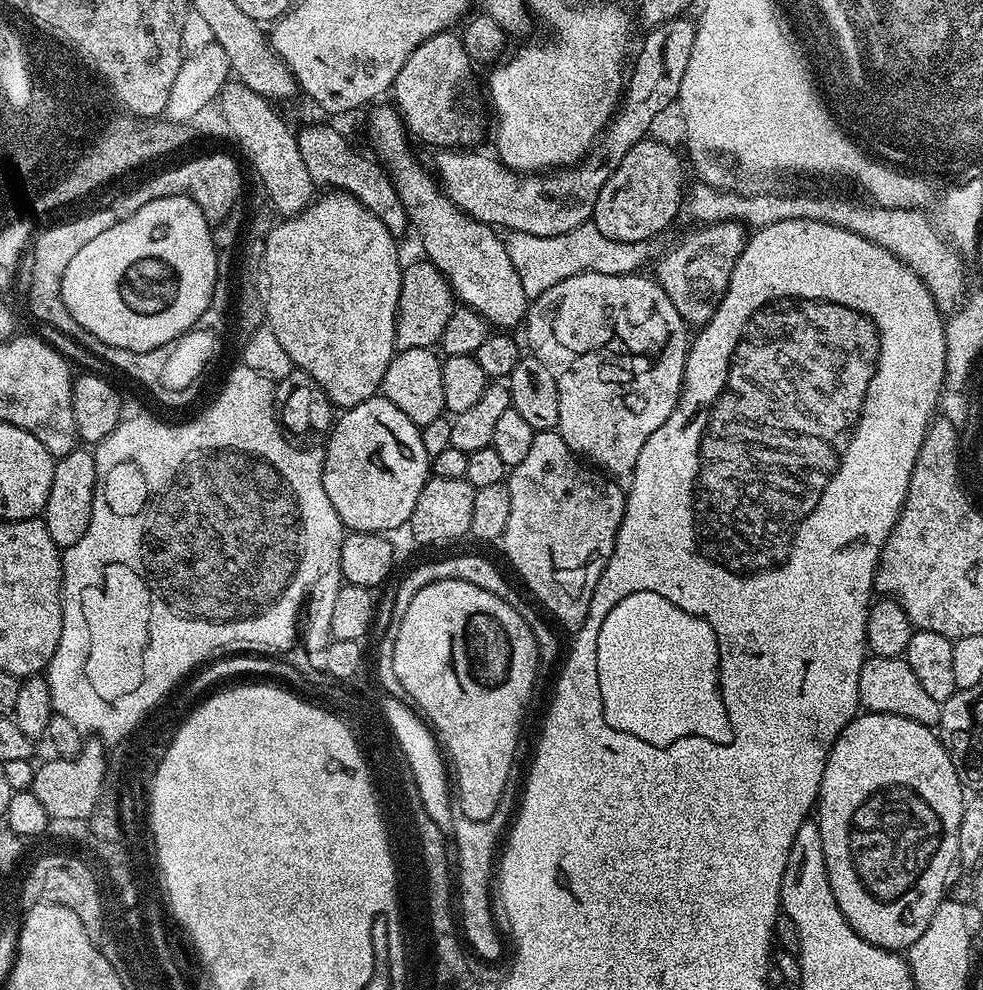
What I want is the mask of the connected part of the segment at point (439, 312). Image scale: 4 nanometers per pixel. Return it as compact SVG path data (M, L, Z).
M427 258L419 259L409 268L407 265L400 274L400 297L396 311L396 346L400 350L439 345L442 330L446 330L450 314L454 314L458 306L447 278Z

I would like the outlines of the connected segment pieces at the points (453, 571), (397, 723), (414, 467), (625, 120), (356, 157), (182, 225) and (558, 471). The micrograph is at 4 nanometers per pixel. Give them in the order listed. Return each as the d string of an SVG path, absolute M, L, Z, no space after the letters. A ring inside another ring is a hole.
M472 552L466 553L465 556L444 556L441 560L428 560L425 564L420 564L417 568L410 569L409 572L401 578L400 585L397 586L396 593L392 596L391 623L393 625L400 624L402 618L406 618L406 609L409 608L414 594L418 594L418 590L422 590L426 586L430 586L439 580L461 580L462 582L470 582L474 586L478 586L482 590L486 590L490 594L502 598L507 604L511 604L512 609L514 609L514 611L532 628L532 633L536 639L536 648L540 651L540 661L536 667L536 688L542 690L544 687L546 687L545 689L549 687L550 681L554 676L554 669L558 664L558 657L561 655L560 644L556 641L556 636L552 633L551 626L544 624L545 617L541 615L539 611L536 613L535 610L532 609L506 581L504 581L503 574L484 556L475 556ZM556 655L558 655L557 660ZM552 667L554 667L553 672Z
M389 695L384 700L383 719L400 748L400 755L407 771L408 768L412 771L412 780L416 783L416 792L420 795L420 804L424 807L425 814L438 827L451 829L454 819L454 800L450 795L450 772L446 767L445 757L439 752L435 735L415 711L412 713L405 707L407 705L404 700Z
M377 394L366 402L358 402L358 406L343 409L335 417L327 440L328 445L322 448L322 482L326 498L330 498L334 510L338 510L338 518L345 529L392 534L395 528L403 524L405 527L412 519L422 486L430 478L430 458L426 454L426 446L422 446L418 425L410 422L410 418L406 418L406 414L402 414L394 402L387 400L383 394Z
M677 18L667 20L655 25L652 32L644 40L640 53L636 56L636 65L631 65L630 75L626 80L626 89L616 109L616 113L608 119L603 132L596 137L595 144L589 148L583 160L571 166L561 166L555 170L542 172L529 172L521 174L513 168L508 168L495 155L483 156L476 150L440 150L435 153L435 175L440 181L444 193L456 203L466 214L470 214L478 222L491 224L500 230L508 232L521 232L522 234L538 234L538 238L554 238L554 234L566 234L566 230L574 230L574 226L586 224L592 220L598 194L605 186L607 179L614 174L626 152L635 143L645 139L652 128L652 123L667 110L675 105L680 98L682 78L686 75L686 62L690 62L690 50L693 49L694 34L696 33L696 20L690 18Z
M328 124L306 125L296 132L296 141L298 154L302 154L302 163L317 189L348 192L358 202L362 202L370 214L378 217L382 226L386 226L386 230L390 230L394 237L403 237L403 232L409 231L406 210L383 167L371 155L363 156L342 133L335 132Z
M188 196L154 198L154 202L146 202L146 206L142 206L142 210L134 210L134 214L130 214L130 218L110 226L110 230L98 234L98 238L92 239L88 245L82 246L82 250L78 250L77 256L70 261L70 266L66 266L66 274L62 274L60 300L66 306L66 310L70 310L74 322L78 322L78 326L90 330L90 334L94 334L94 338L102 338L102 342L106 342L110 346L118 346L122 350L134 350L137 354L152 352L155 348L167 349L183 332L189 332L198 322L198 318L202 318L202 314L210 306L217 279L216 250L211 238L212 227L213 225L202 214L198 202L194 202Z
M556 430L536 434L526 458L509 471L506 483L510 490L510 518L502 537L504 552L513 570L524 579L525 586L544 603L543 611L549 617L557 616L571 630L579 630L590 610L594 586L598 586L598 578L614 550L622 526L625 489L615 479L581 462Z

